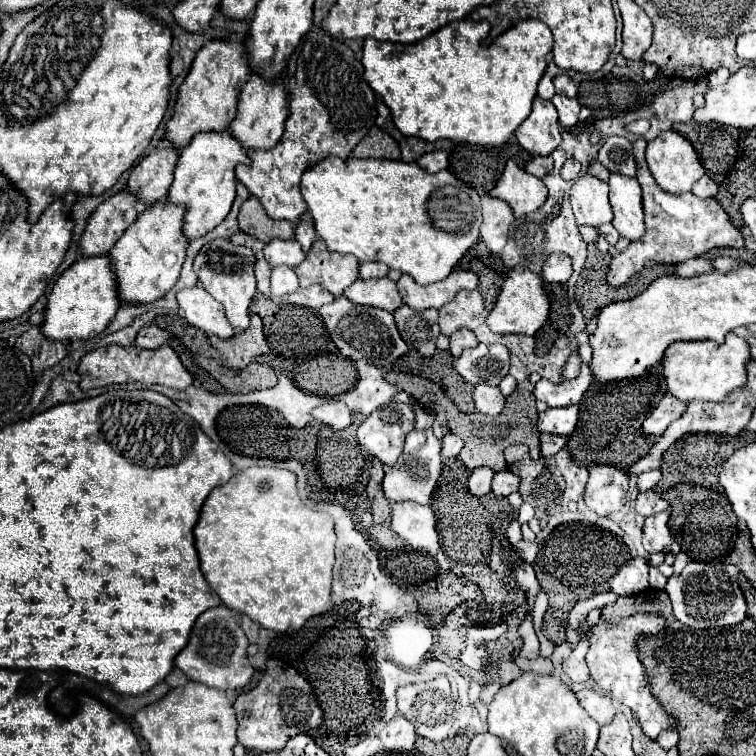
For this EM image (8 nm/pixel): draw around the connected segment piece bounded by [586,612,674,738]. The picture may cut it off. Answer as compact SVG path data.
M638 612L620 624L608 624L606 620L600 620L598 626L594 626L592 636L590 636L590 650L586 654L586 664L590 668L592 680L602 688L604 694L610 698L626 704L630 710L634 710L640 718L642 732L648 738L656 738L664 728L674 726L674 720L660 708L658 700L650 694L650 684L644 674L644 666L638 660L634 646L636 646L636 636L642 632L662 632L666 628L666 622L658 614L644 614Z

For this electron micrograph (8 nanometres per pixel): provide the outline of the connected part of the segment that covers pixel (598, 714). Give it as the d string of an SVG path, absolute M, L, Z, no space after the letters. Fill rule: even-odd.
M582 690L576 694L580 706L600 724L600 726L606 726L612 718L614 718L614 704L608 696L602 696L598 692L592 692L592 690Z

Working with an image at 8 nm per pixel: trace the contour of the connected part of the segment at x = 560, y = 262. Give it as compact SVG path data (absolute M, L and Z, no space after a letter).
M552 254L544 262L542 278L548 284L566 284L572 274L572 262L566 258L566 254Z

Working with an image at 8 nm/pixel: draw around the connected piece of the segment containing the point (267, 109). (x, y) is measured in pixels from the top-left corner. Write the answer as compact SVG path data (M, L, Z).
M252 74L250 80L242 88L240 102L238 102L238 114L234 122L230 124L230 132L234 134L234 138L242 142L246 150L250 148L266 150L278 144L284 132L286 118L288 118L288 92L284 88L284 78L276 76L272 82L268 82L266 78Z

